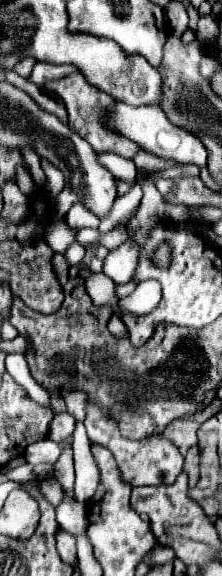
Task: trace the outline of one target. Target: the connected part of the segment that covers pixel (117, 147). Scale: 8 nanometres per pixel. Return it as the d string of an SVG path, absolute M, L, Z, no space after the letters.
M74 73L74 75L70 75L70 77L64 77L64 79L58 79L58 81L50 81L50 83L44 85L44 89L46 89L48 93L56 93L56 95L64 101L64 105L66 105L66 109L68 109L68 127L76 129L76 133L78 133L80 137L84 137L84 139L92 145L92 149L94 149L96 153L112 151L112 153L118 153L118 155L122 155L122 157L132 159L134 153L140 151L140 147L138 147L136 143L132 143L132 141L128 141L128 139L124 139L124 137L112 133L112 131L108 131L108 129L100 123L102 111L104 111L106 107L110 107L110 105L114 103L114 99L112 99L108 93L98 91L96 87L92 87L80 73Z

